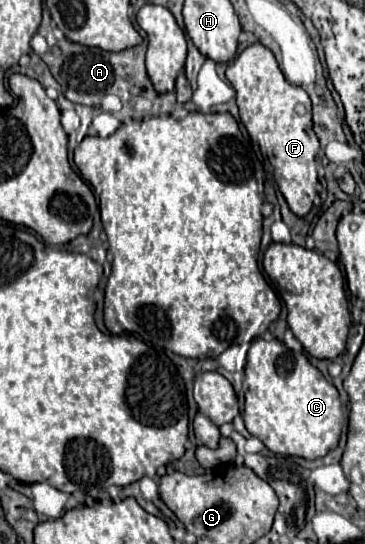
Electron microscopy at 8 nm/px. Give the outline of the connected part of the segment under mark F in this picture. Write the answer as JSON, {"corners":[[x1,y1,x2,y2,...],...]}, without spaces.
{"corners":[[262,44,248,46,228,66,226,78,236,90,236,104,244,128,252,141,258,142,262,154,272,164,274,178,290,210,304,218,312,208,312,200,316,198,316,168,320,152,319,140,312,132,312,108,308,94,300,86,286,82,274,54]]}

